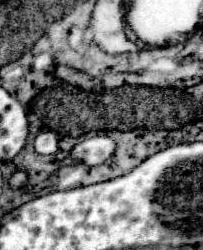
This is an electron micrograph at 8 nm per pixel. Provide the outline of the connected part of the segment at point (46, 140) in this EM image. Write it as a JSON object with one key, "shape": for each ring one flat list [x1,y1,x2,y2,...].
{"shape":[[50,131,38,133,34,147,36,147,36,153,40,153,40,155,56,153,56,133,50,133]]}

